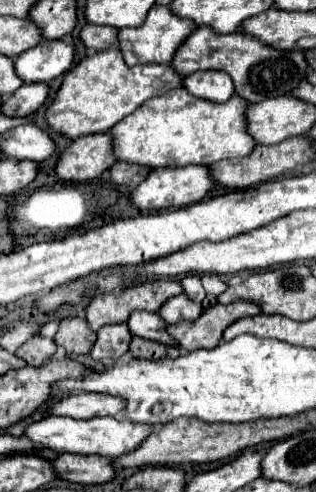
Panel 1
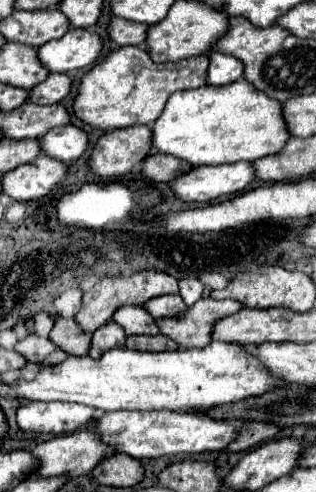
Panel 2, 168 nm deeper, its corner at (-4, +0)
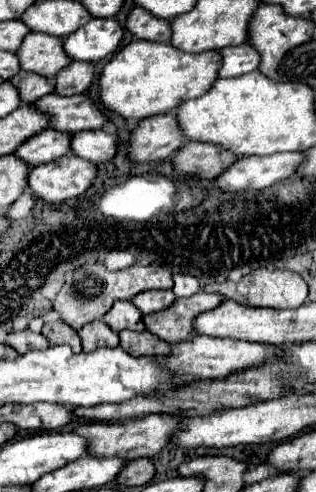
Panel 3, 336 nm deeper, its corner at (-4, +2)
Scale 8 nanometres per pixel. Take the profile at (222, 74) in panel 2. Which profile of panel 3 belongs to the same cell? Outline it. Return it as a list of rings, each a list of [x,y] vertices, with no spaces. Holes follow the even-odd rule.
[[[248,44],[242,46],[226,46],[220,50],[222,66],[218,70],[218,78],[232,78],[242,76],[258,68],[258,52],[254,48],[248,48]]]

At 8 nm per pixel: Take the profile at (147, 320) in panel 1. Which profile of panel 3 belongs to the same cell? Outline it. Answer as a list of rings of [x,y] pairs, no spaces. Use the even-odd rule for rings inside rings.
[[[128,300],[114,302],[114,306],[106,312],[104,322],[116,332],[120,332],[120,330],[138,330],[138,332],[142,332],[146,328],[144,322],[142,322],[142,312]]]

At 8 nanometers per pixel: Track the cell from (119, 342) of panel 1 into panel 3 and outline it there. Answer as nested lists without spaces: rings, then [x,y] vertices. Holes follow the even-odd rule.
[[[94,320],[90,324],[86,324],[80,332],[82,338],[82,346],[84,352],[94,352],[96,348],[116,348],[118,346],[118,332],[114,332],[108,324],[104,324],[104,320]]]

